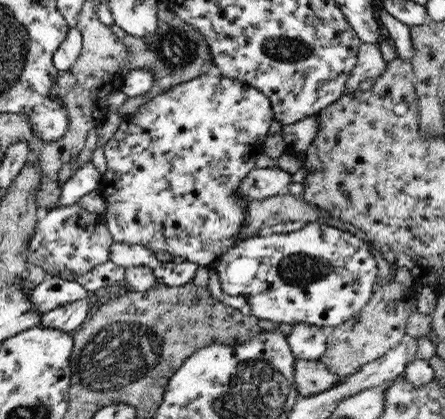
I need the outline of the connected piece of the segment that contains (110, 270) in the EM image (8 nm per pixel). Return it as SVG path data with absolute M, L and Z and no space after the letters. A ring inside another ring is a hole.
M106 261L106 263L100 263L98 267L90 269L90 273L76 275L76 277L70 277L68 273L60 273L58 277L74 280L85 287L92 296L98 297L107 286L123 281L125 279L124 275L124 268L115 265L112 261Z

